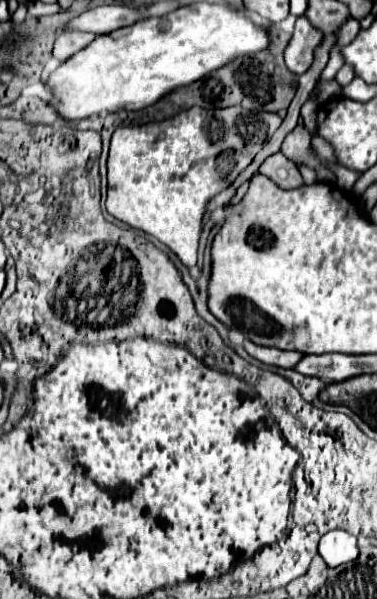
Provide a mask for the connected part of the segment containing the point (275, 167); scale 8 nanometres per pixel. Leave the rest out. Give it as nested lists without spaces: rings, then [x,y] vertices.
[[[281,152],[269,156],[261,164],[259,172],[265,174],[267,178],[271,178],[279,188],[297,188],[297,186],[303,186],[303,178],[301,178],[295,162],[287,160]]]

